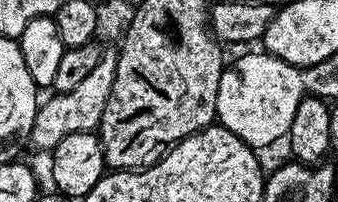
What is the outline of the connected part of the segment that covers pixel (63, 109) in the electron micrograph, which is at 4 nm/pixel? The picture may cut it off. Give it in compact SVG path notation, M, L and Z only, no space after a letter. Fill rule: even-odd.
M105 50L101 53L99 66L87 74L86 80L79 82L75 90L67 90L50 95L50 100L42 99L37 105L37 113L33 119L33 127L27 133L27 139L37 148L52 150L67 134L93 132L100 129L103 106L107 106L107 98L111 94L111 86L115 82L115 66L117 52Z

